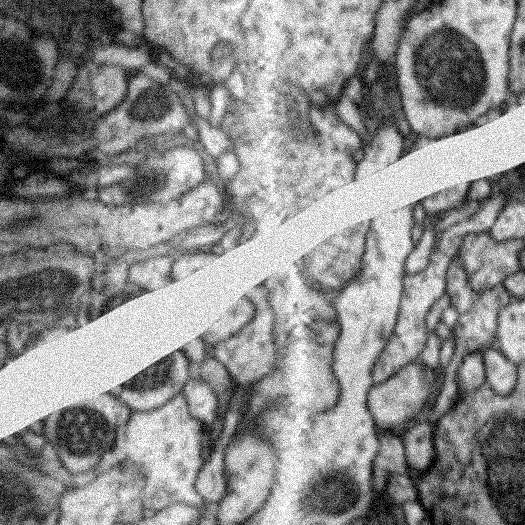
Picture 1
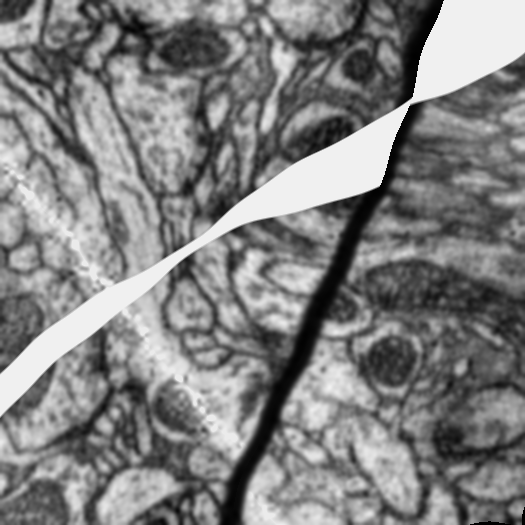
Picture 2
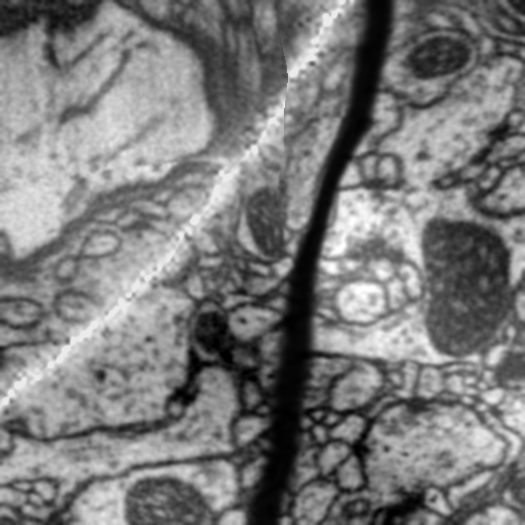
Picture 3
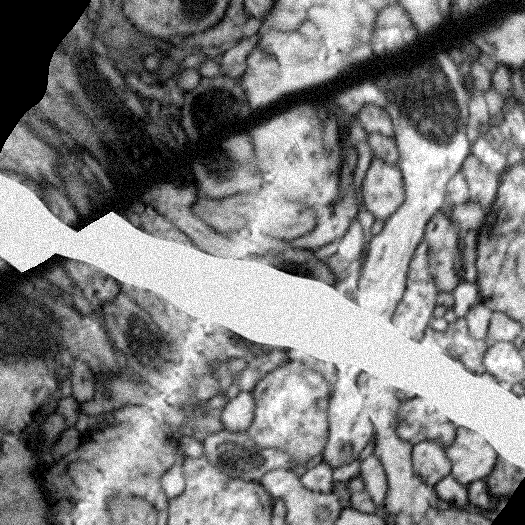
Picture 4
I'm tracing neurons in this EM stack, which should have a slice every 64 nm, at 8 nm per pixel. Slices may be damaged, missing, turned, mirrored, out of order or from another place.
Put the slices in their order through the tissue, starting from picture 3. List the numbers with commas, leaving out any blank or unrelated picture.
3, 4, 2, 1

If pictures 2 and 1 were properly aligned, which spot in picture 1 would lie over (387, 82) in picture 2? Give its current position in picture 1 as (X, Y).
(114, 120)

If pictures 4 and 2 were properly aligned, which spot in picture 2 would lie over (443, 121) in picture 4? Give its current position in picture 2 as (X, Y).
(169, 396)

